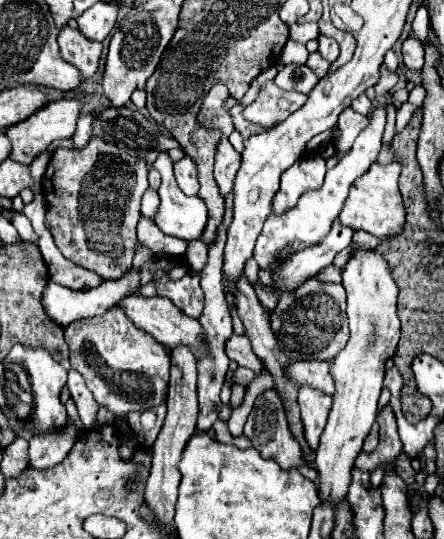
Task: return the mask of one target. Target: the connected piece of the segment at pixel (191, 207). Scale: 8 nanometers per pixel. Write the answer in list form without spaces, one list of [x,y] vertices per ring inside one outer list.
[[[160,152],[160,156],[156,158],[156,162],[152,164],[160,176],[162,176],[162,186],[158,190],[158,196],[160,196],[160,208],[158,208],[158,214],[154,218],[154,224],[164,232],[164,234],[170,234],[170,236],[176,236],[176,238],[182,238],[182,240],[194,240],[194,238],[202,238],[204,230],[206,230],[206,224],[208,224],[208,206],[202,198],[190,198],[190,196],[184,196],[178,186],[176,186],[176,180],[174,180],[174,174],[172,174],[172,160],[168,156],[168,152]]]

